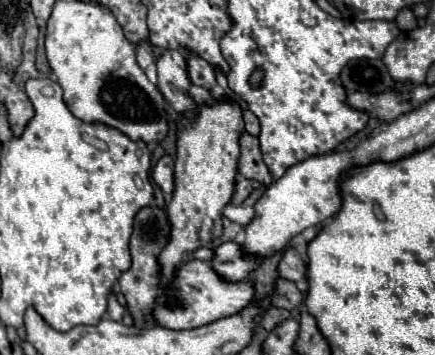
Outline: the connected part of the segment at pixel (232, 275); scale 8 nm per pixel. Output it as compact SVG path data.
M227 241L227 243L221 243L213 251L213 259L209 261L209 265L215 269L215 273L223 281L237 283L237 281L247 279L247 275L257 267L257 259L241 257L241 245Z

